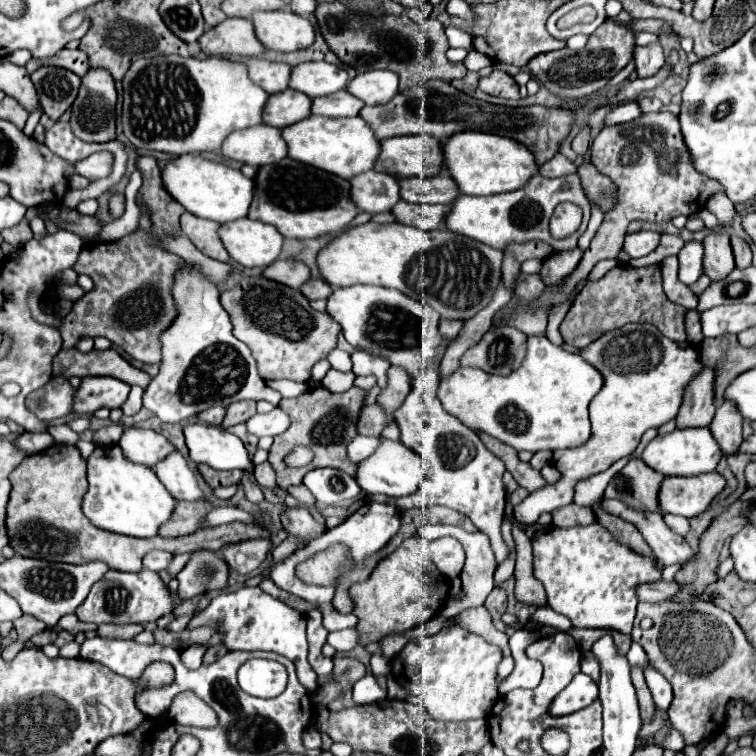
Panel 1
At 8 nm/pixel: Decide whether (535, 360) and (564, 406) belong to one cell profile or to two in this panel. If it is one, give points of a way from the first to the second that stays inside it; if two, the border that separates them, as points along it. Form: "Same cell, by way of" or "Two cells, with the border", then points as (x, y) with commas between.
Same cell, by way of (545, 384)

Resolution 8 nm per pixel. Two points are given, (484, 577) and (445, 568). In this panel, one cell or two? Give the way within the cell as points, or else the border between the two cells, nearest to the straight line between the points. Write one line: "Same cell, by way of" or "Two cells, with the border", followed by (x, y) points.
Two cells, with the border (429, 543), (444, 536), (451, 536), (462, 544), (467, 559), (461, 577)

